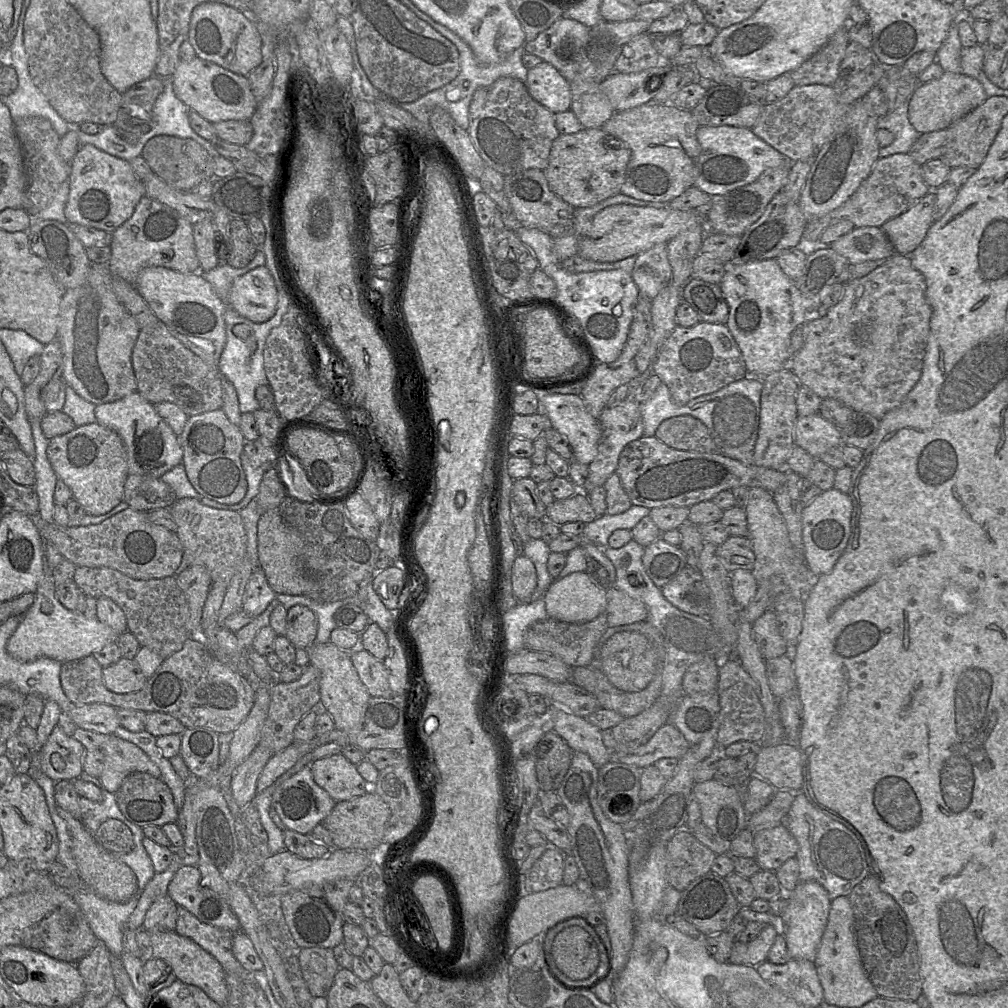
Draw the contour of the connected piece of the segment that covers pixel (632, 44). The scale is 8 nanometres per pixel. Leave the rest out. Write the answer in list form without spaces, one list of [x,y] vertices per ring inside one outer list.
[[[641,33],[622,47],[614,64],[614,72],[637,73],[665,63],[671,63],[671,61],[662,59],[648,33]]]

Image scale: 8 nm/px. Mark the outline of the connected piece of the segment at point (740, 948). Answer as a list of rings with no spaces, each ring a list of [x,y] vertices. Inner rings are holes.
[[[768,924],[760,934],[750,942],[742,943],[736,939],[728,962],[737,965],[757,967],[762,962],[768,960],[770,948],[779,933],[779,925]]]

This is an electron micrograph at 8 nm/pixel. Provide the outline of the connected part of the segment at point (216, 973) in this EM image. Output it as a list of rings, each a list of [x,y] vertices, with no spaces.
[[[173,932],[149,933],[153,958],[165,961],[172,968],[178,980],[201,988],[208,997],[223,1006],[228,997],[226,972],[211,954],[192,939]]]

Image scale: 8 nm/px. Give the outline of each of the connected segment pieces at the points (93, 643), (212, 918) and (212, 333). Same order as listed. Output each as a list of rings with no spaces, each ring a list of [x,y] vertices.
[[[44,566],[35,593],[35,601],[22,615],[19,625],[9,638],[8,654],[22,662],[41,657],[61,663],[92,655],[108,643],[116,642],[119,635],[108,625],[95,618],[86,618],[83,613],[66,609],[56,597],[56,586],[52,571]]]
[[[183,864],[178,869],[168,886],[168,895],[201,922],[233,933],[241,931],[240,922],[229,903],[205,886],[205,881],[195,865]]]
[[[161,266],[147,267],[139,273],[135,287],[156,317],[167,326],[174,337],[207,364],[219,369],[220,355],[226,343],[224,305],[201,272],[184,274]]]

